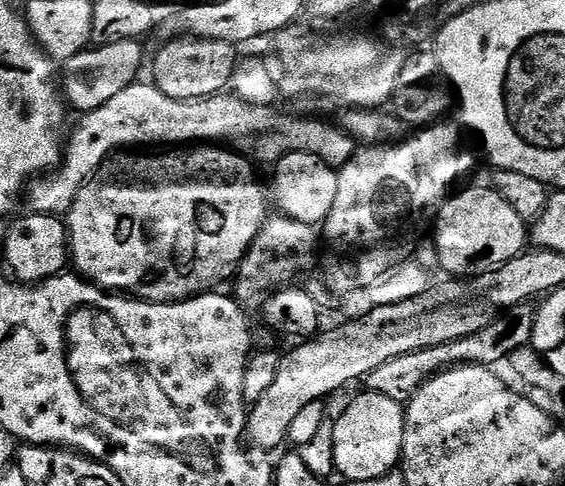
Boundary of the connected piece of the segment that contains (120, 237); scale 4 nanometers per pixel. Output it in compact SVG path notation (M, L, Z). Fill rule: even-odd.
M193 146L188 150L170 152L173 152L170 156L118 155L102 164L101 169L93 173L92 180L87 181L79 190L71 210L67 214L69 255L72 267L77 267L78 269L74 269L90 284L106 290L116 290L118 293L128 294L138 300L150 300L152 304L172 304L175 300L188 300L191 296L200 296L221 286L217 284L223 283L224 280L232 281L234 279L237 268L247 254L251 242L255 242L259 230L271 215L268 190L257 181L257 176L253 173L252 168L254 165L244 155L238 154L228 147Z

